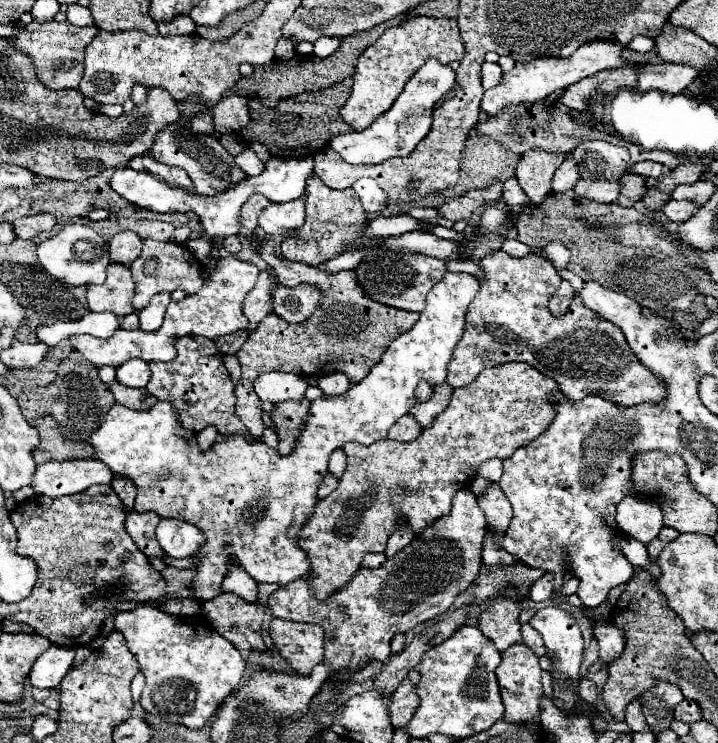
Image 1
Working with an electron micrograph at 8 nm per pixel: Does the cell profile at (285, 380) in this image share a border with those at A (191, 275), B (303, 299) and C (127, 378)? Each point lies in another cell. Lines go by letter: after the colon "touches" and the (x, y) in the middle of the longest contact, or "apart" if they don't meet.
A: apart
B: apart
C: apart

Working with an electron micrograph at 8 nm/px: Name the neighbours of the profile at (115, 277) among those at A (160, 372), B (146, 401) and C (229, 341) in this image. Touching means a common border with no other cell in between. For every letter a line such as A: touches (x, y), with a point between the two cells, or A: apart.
A: apart
B: apart
C: apart

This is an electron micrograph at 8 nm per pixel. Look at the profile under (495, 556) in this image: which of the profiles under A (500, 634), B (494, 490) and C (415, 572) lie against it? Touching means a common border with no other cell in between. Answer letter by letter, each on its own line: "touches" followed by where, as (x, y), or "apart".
A: touches (501, 564)
B: touches (494, 537)
C: touches (482, 546)

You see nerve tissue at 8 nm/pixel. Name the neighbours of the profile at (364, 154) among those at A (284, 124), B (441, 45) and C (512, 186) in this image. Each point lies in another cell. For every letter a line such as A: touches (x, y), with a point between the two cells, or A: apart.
A: touches (337, 135)
B: touches (401, 91)
C: apart

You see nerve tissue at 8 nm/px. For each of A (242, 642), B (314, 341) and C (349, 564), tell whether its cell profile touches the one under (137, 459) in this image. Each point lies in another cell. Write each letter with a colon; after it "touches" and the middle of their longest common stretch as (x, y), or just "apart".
A: touches (212, 598)
B: touches (385, 350)
C: touches (297, 539)

